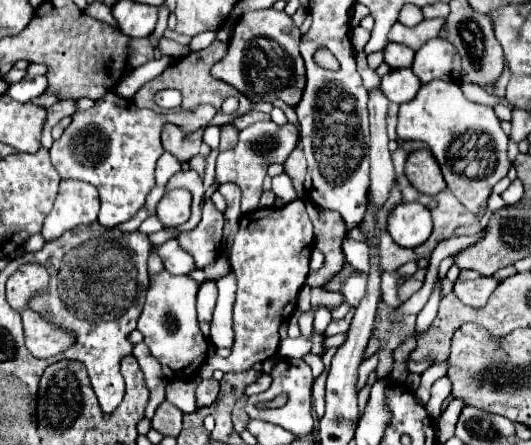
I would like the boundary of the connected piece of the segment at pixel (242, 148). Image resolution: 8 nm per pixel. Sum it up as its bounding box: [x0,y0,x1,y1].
[216,122,298,212]

